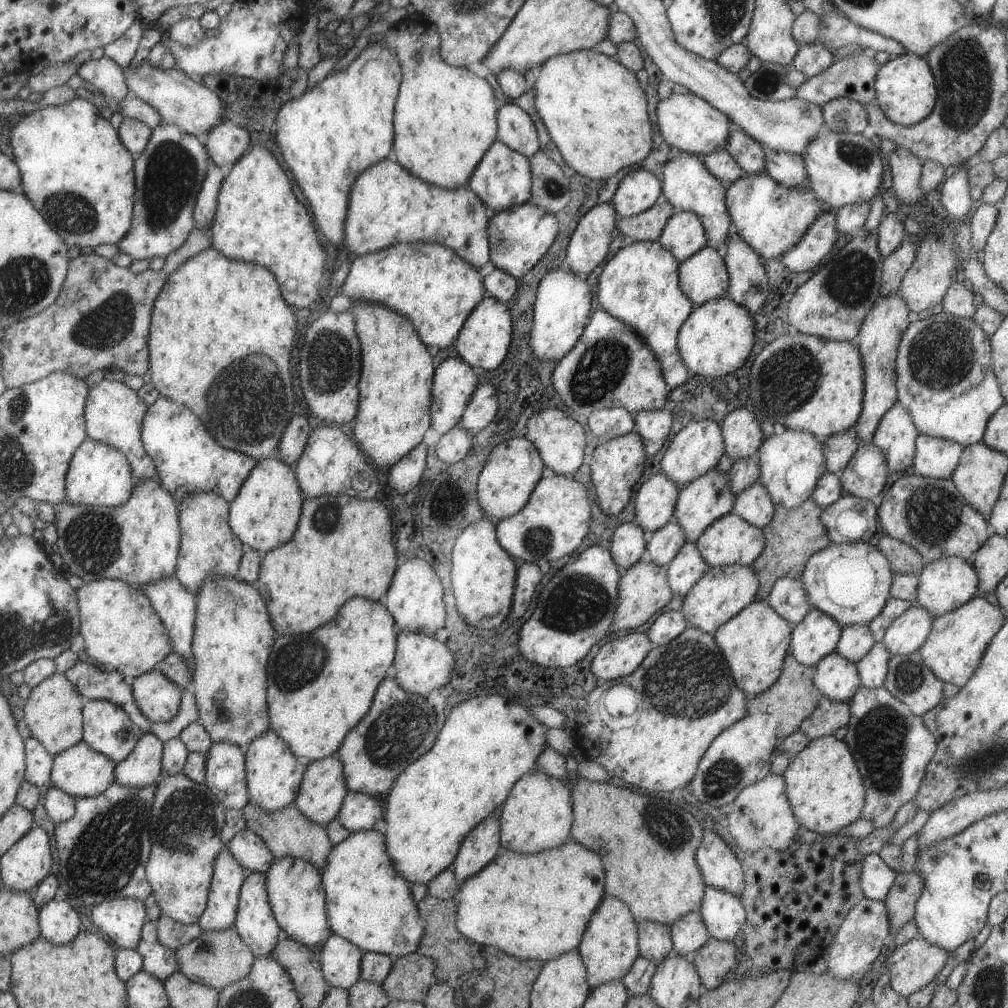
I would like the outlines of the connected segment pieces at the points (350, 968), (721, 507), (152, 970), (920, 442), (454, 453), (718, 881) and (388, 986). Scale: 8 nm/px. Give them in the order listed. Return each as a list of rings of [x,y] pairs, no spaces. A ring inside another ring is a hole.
[[[331,934],[317,954],[323,979],[330,987],[348,990],[360,980],[362,954],[351,942]]]
[[[715,467],[711,468],[703,476],[680,488],[672,520],[683,529],[686,541],[695,543],[707,526],[731,511],[735,498],[728,485],[727,473],[719,472]]]
[[[146,920],[141,928],[139,944],[135,946],[135,950],[141,956],[143,972],[163,981],[178,972],[177,958],[173,949],[163,946],[157,940],[156,927],[157,921]]]
[[[918,435],[914,441],[913,472],[933,479],[950,479],[963,451],[957,442]]]
[[[458,424],[441,435],[435,443],[435,454],[443,464],[456,464],[463,460],[471,448],[471,438]]]
[[[709,827],[695,852],[695,863],[705,885],[740,897],[744,888],[742,864],[729,846]]]
[[[410,953],[398,957],[392,962],[392,966],[387,977],[381,982],[381,989],[393,1001],[411,1001],[414,1003],[422,1003],[424,1001],[427,990],[438,983],[434,976],[435,964],[430,957]]]

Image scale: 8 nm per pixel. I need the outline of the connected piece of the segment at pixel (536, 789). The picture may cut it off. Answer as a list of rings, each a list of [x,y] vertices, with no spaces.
[[[528,771],[520,777],[502,803],[500,820],[500,842],[505,848],[533,854],[548,850],[570,840],[573,812],[570,792],[563,781],[543,772]]]

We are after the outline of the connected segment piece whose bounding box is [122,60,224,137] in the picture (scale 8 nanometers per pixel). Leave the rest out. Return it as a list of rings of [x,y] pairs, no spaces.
[[[143,60],[139,64],[131,63],[125,66],[122,72],[127,89],[131,90],[139,100],[147,102],[159,114],[162,125],[177,126],[183,132],[197,137],[201,134],[205,136],[213,126],[224,120],[221,118],[223,106],[217,94],[200,82],[193,82],[175,67],[171,70],[161,70],[161,68],[153,68],[147,60]]]

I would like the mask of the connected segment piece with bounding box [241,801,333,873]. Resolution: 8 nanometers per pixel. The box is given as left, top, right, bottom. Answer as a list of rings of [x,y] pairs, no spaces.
[[[248,801],[241,812],[245,818],[246,828],[263,840],[263,844],[267,846],[274,859],[299,858],[299,860],[315,866],[320,873],[323,872],[327,856],[329,856],[333,846],[324,828],[303,817],[303,814],[299,813],[294,804],[283,806],[281,810],[267,814],[267,812],[251,806],[251,802]]]

